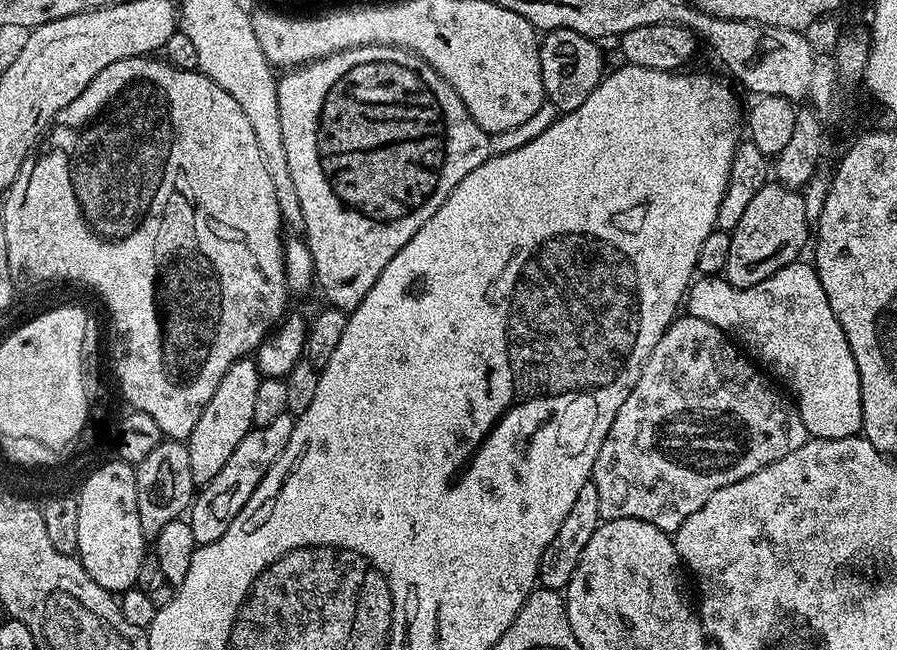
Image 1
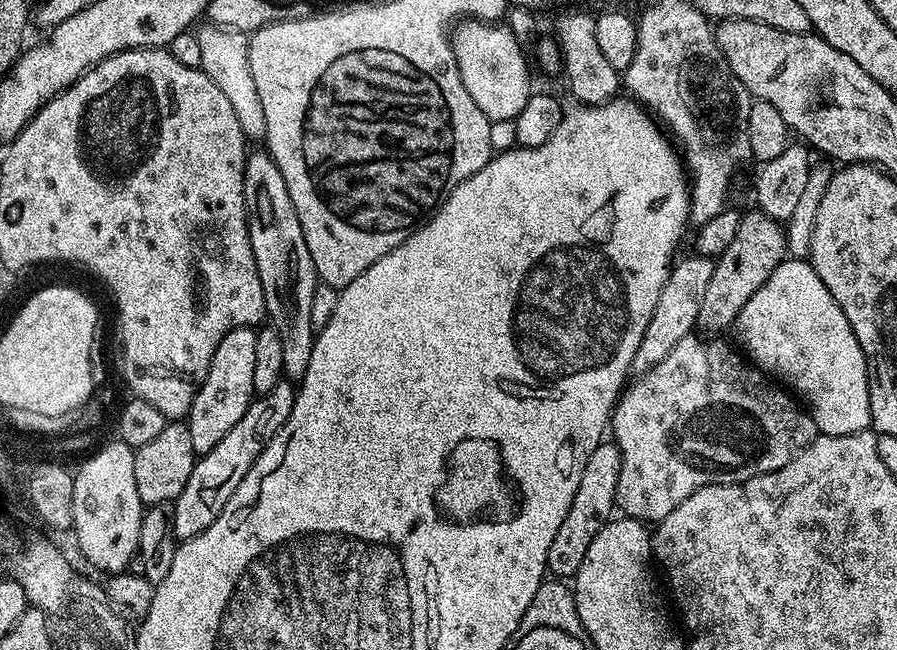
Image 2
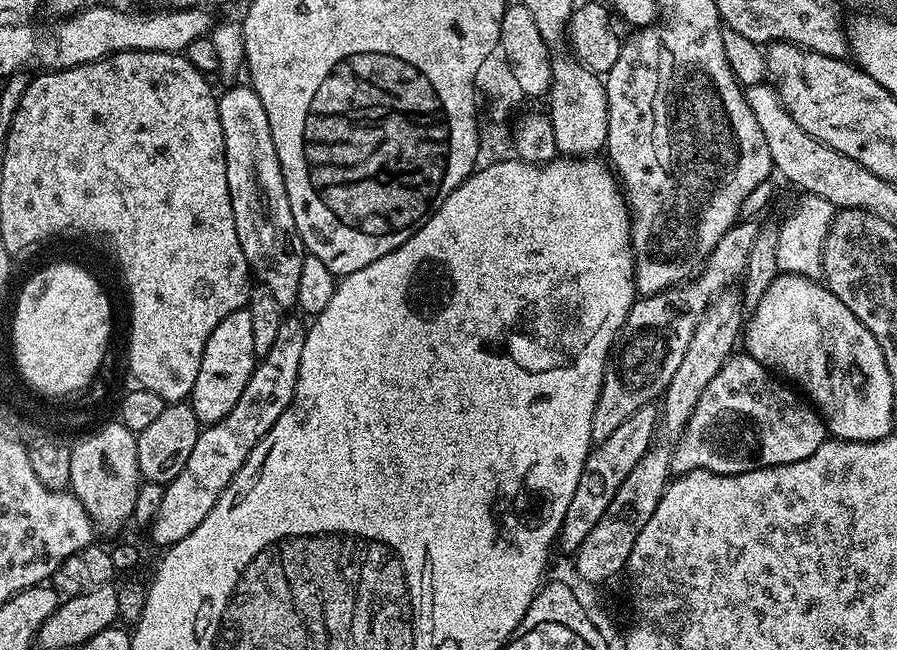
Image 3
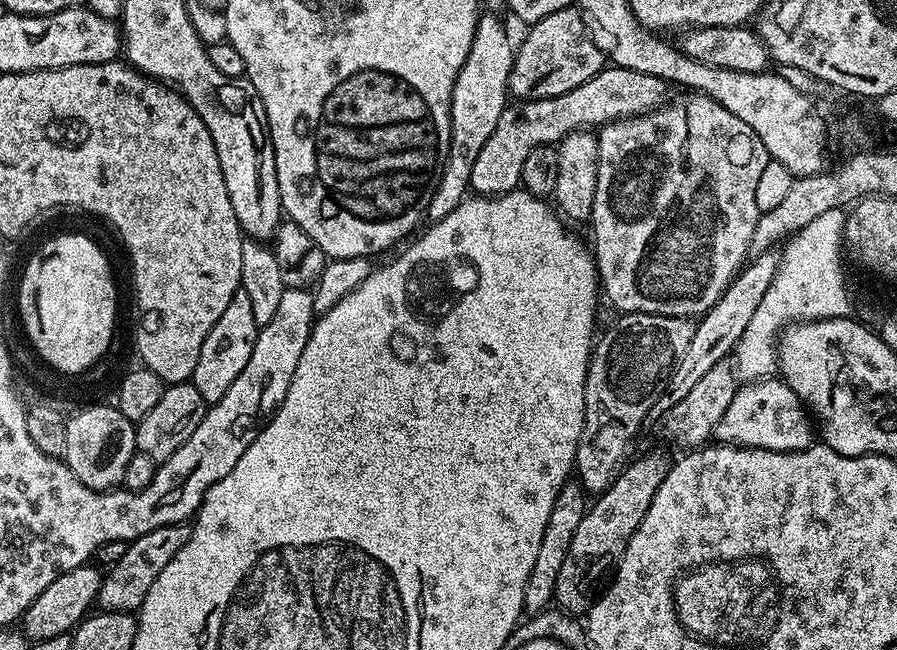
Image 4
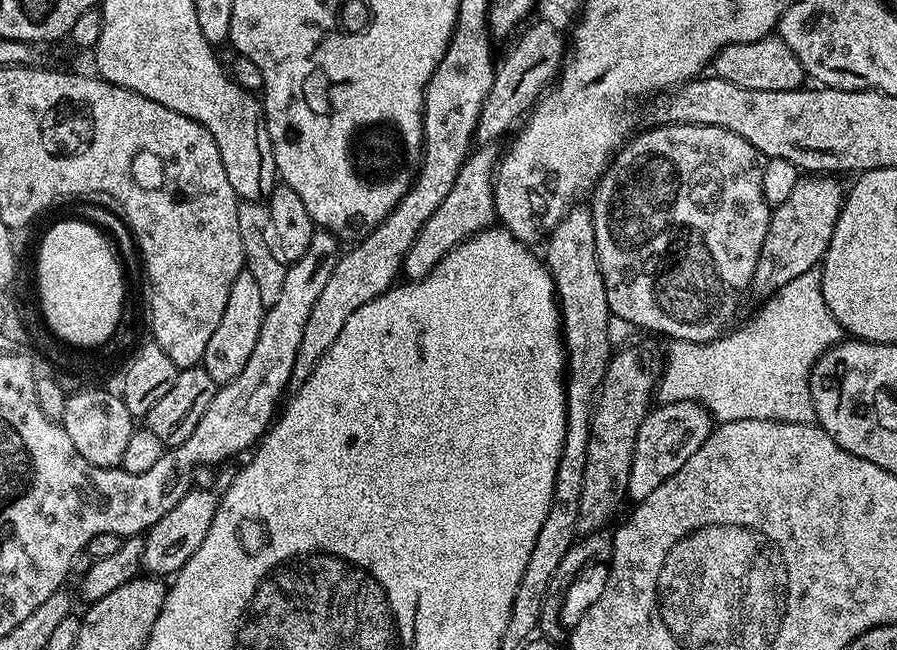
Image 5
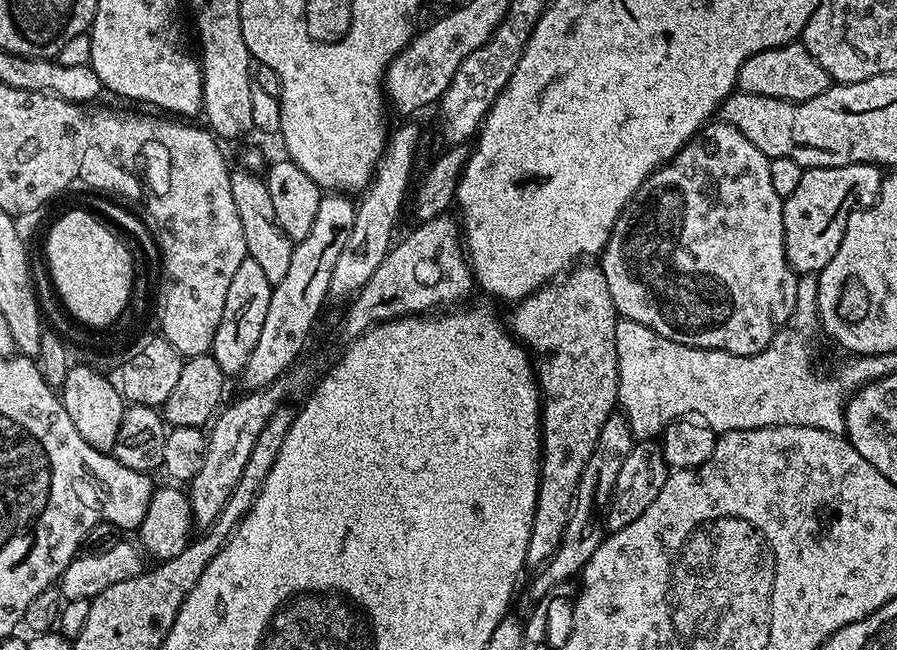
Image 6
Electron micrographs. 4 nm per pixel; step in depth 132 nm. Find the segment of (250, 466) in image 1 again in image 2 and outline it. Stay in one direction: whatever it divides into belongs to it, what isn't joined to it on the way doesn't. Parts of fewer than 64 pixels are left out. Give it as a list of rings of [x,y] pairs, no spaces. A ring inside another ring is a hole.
[[[281,382],[264,396],[256,396],[252,404],[242,414],[242,419],[226,433],[226,438],[214,446],[205,456],[197,459],[190,470],[190,479],[182,486],[182,494],[171,505],[174,518],[174,534],[177,541],[183,542],[202,534],[222,514],[226,502],[230,502],[230,494],[238,490],[238,482],[246,478],[250,466],[262,454],[262,450],[282,430],[286,418],[290,418],[290,410],[294,410],[296,388],[291,383]]]

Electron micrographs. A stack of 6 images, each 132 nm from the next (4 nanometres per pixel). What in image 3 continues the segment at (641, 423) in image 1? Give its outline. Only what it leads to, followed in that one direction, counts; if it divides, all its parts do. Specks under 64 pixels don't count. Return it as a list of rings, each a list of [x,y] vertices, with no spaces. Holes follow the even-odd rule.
[[[736,354],[702,390],[702,398],[698,398],[698,406],[694,406],[690,422],[674,446],[672,470],[683,474],[697,468],[723,476],[753,472],[810,458],[825,439],[824,422],[811,403],[801,399],[753,356]]]

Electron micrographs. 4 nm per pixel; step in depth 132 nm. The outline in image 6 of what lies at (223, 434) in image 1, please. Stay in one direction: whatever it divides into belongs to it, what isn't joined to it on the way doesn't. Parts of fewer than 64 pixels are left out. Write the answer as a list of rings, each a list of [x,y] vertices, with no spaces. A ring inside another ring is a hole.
[[[246,259],[238,266],[234,279],[230,282],[230,290],[226,290],[226,306],[222,310],[222,322],[218,322],[218,334],[214,334],[210,355],[223,370],[225,377],[243,373],[246,362],[250,362],[250,354],[254,354],[254,346],[258,346],[258,338],[262,335],[262,325],[266,322],[266,310],[270,310],[270,298],[274,285],[266,282],[266,274],[258,262]]]

